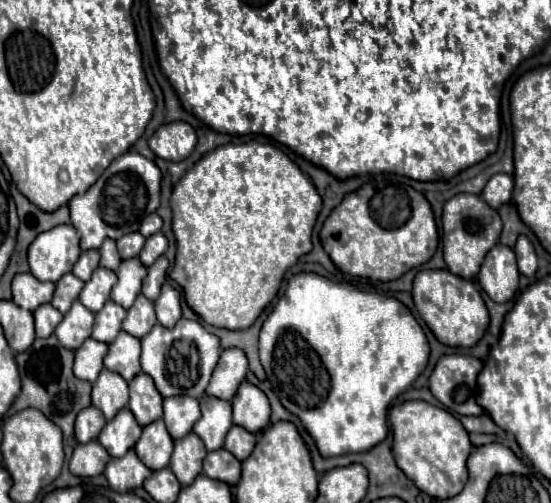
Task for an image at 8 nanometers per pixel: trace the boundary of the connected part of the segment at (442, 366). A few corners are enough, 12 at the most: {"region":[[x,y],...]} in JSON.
{"region":[[442,356],[432,394],[452,412],[480,416],[476,376],[482,360]]}

